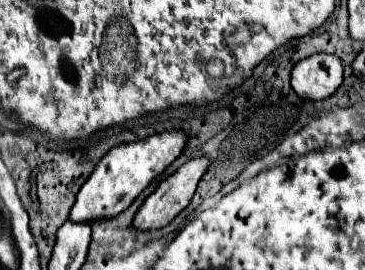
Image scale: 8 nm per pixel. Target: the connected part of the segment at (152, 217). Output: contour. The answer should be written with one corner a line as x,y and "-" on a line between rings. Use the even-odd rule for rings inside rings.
191,159
175,175
167,177
141,205
133,219
137,231
151,231
169,225
191,201
195,187
209,167
209,159

